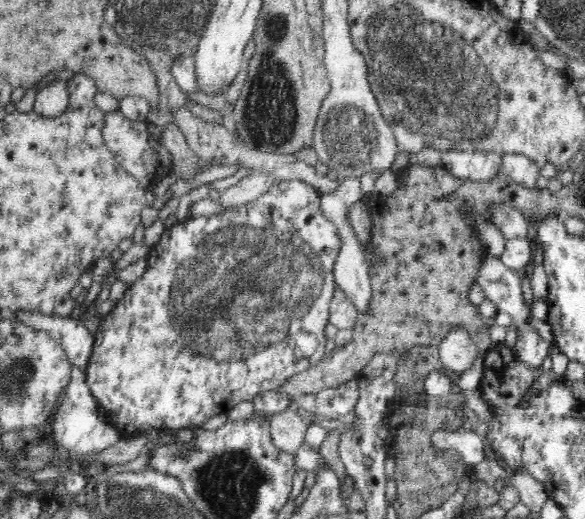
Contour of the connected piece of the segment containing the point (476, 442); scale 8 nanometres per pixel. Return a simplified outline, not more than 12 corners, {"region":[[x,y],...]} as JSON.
{"region":[[464,427],[433,433],[435,448],[455,450],[468,467],[486,459],[483,437]]}

